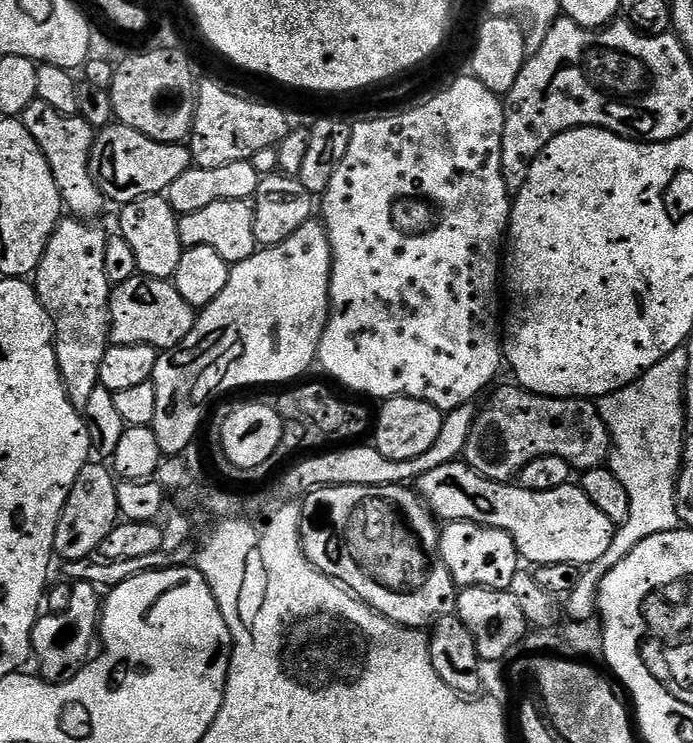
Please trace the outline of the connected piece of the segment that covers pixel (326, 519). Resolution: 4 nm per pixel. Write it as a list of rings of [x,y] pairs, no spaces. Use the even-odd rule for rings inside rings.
[[[387,484],[381,488],[374,486],[334,486],[333,488],[318,488],[303,497],[302,511],[300,514],[300,545],[304,547],[306,558],[316,567],[318,572],[326,574],[331,580],[337,580],[348,591],[353,592],[363,604],[368,604],[378,614],[382,614],[390,622],[401,624],[403,628],[417,630],[431,629],[442,618],[453,615],[456,610],[456,593],[458,586],[446,566],[446,562],[440,553],[441,525],[431,508],[420,499],[411,487],[403,484]]]

